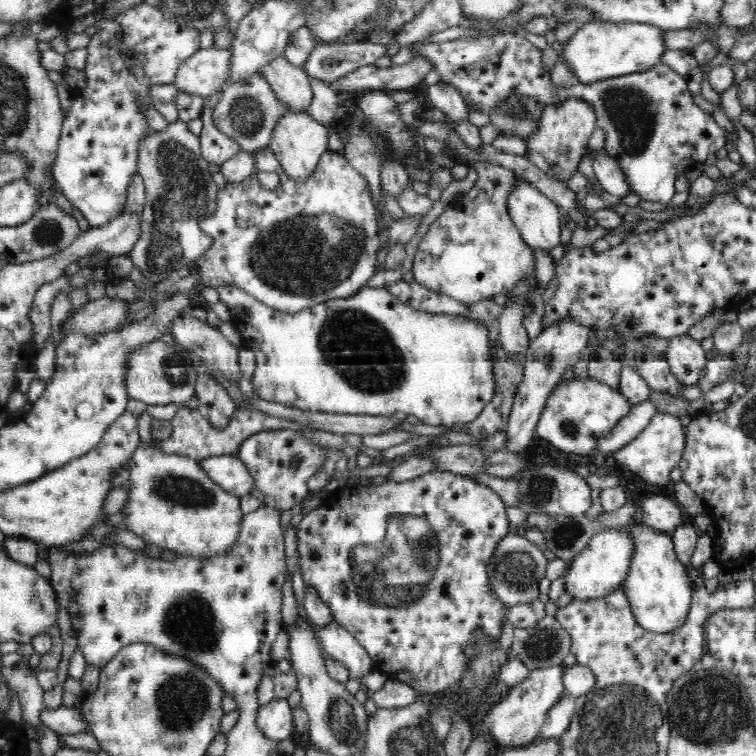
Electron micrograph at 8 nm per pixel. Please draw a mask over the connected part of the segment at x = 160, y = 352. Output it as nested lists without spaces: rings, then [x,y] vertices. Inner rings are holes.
[[[163,341],[146,344],[138,348],[129,358],[129,370],[126,372],[126,387],[129,399],[146,405],[184,406],[185,402],[196,397],[198,372],[189,352],[180,346],[170,346]]]

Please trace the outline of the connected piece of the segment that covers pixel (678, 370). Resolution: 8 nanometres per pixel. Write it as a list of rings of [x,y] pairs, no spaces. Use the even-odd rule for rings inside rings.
[[[676,336],[668,341],[666,353],[662,356],[671,367],[671,372],[676,375],[678,381],[684,385],[696,385],[703,378],[706,371],[709,350],[704,349],[700,342],[692,340],[690,336]]]

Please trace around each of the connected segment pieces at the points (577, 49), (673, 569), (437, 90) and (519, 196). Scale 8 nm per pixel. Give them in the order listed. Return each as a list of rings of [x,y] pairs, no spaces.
[[[601,20],[583,24],[562,47],[559,60],[566,61],[579,82],[584,84],[650,70],[652,66],[661,63],[660,58],[667,49],[664,45],[664,30],[660,27],[640,22]]]
[[[640,519],[622,527],[626,527],[634,539],[630,570],[621,587],[633,609],[634,620],[650,632],[672,634],[684,624],[697,585],[690,581],[685,564],[678,560],[670,534],[647,526]]]
[[[439,80],[438,85],[428,86],[427,92],[431,105],[446,114],[452,127],[469,120],[468,106],[457,88]]]
[[[522,178],[516,182],[514,190],[508,192],[508,212],[515,227],[520,231],[526,244],[535,250],[550,251],[560,246],[560,226],[564,223],[563,213],[559,206],[544,196],[528,180]]]

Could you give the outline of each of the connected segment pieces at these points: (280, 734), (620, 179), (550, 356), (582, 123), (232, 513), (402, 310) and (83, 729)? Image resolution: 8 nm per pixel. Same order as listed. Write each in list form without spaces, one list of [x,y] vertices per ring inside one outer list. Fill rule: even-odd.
[[[275,698],[270,704],[260,704],[256,725],[270,740],[278,742],[291,738],[294,732],[293,709],[282,698]]]
[[[605,147],[599,152],[593,153],[593,169],[596,180],[602,185],[602,188],[618,196],[620,199],[631,193],[630,185],[626,182],[626,175],[620,168],[617,160],[614,160],[607,152]]]
[[[568,317],[557,322],[534,339],[530,339],[530,345],[526,354],[524,378],[516,392],[514,404],[507,422],[506,435],[508,444],[504,452],[522,453],[530,446],[532,438],[536,436],[536,424],[549,402],[554,388],[563,380],[564,372],[568,366],[574,367],[580,361],[582,351],[587,347],[592,332],[590,329],[576,323]]]
[[[566,98],[560,104],[548,104],[538,121],[538,128],[534,129],[533,134],[526,140],[525,157],[546,176],[566,184],[578,171],[578,164],[586,154],[588,140],[597,126],[598,119],[594,109],[583,100]]]
[[[140,441],[134,457],[112,478],[114,487],[130,485],[128,502],[120,510],[126,515],[123,528],[168,553],[200,558],[226,554],[238,542],[244,518],[240,497],[222,489],[196,461],[162,453],[159,442]]]
[[[231,284],[217,286],[216,290],[219,294],[219,300],[226,302],[226,306],[230,308],[231,319],[229,322],[234,325],[240,333],[240,337],[242,337],[241,347],[252,350],[256,356],[257,368],[251,381],[257,396],[266,401],[284,404],[290,408],[299,408],[300,410],[321,410],[334,414],[367,414],[368,416],[393,417],[394,412],[405,412],[406,414],[414,414],[424,424],[450,427],[456,424],[466,424],[466,422],[472,422],[478,418],[482,409],[493,400],[497,392],[491,357],[492,350],[488,337],[489,332],[486,327],[464,317],[444,314],[432,315],[428,312],[422,312],[412,308],[409,304],[398,301],[384,287],[363,287],[357,294],[348,298],[332,299],[294,314],[288,314],[268,306],[248,294],[243,288]]]
[[[63,704],[56,709],[44,708],[40,712],[40,724],[48,726],[58,736],[90,732],[90,727],[80,710]]]

